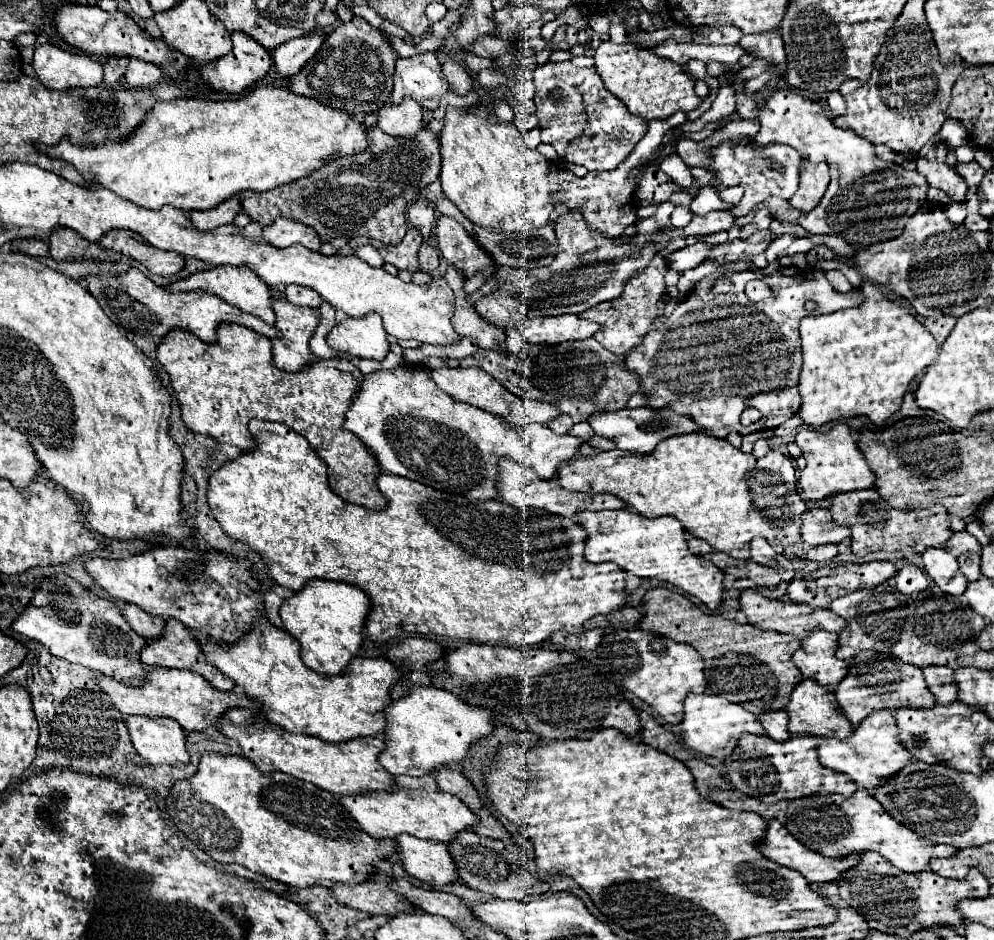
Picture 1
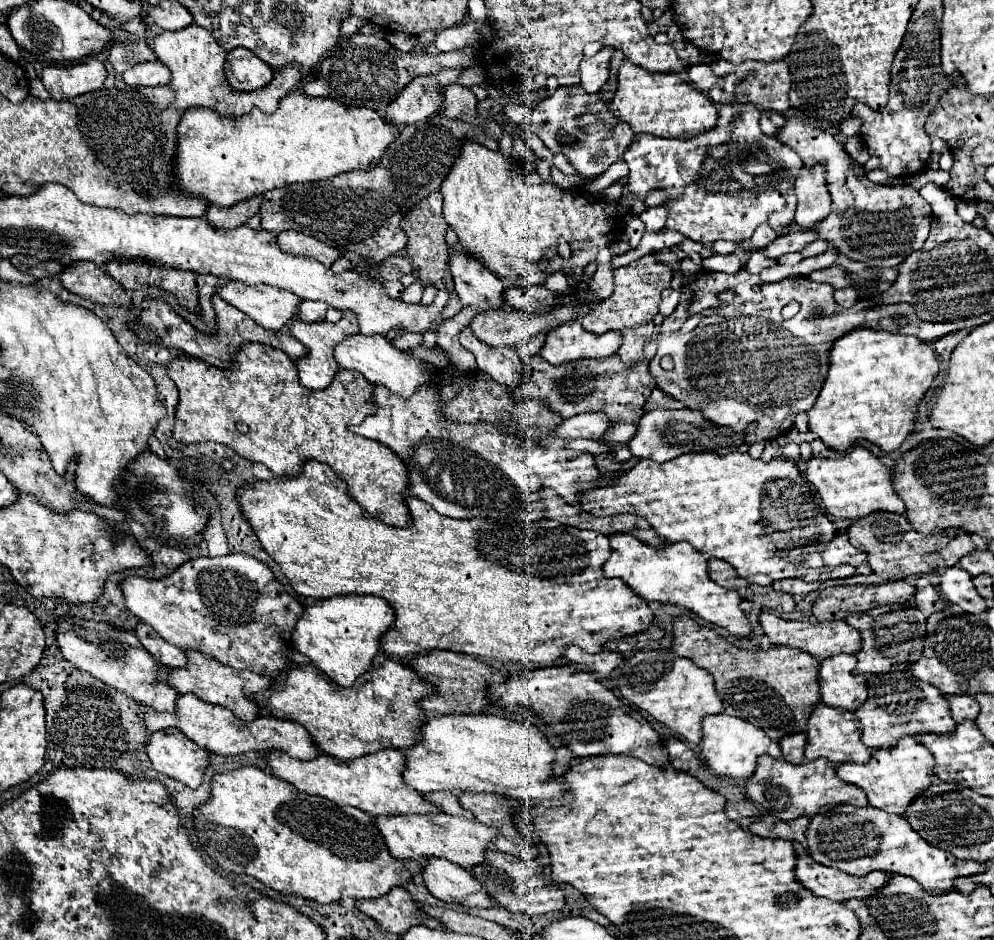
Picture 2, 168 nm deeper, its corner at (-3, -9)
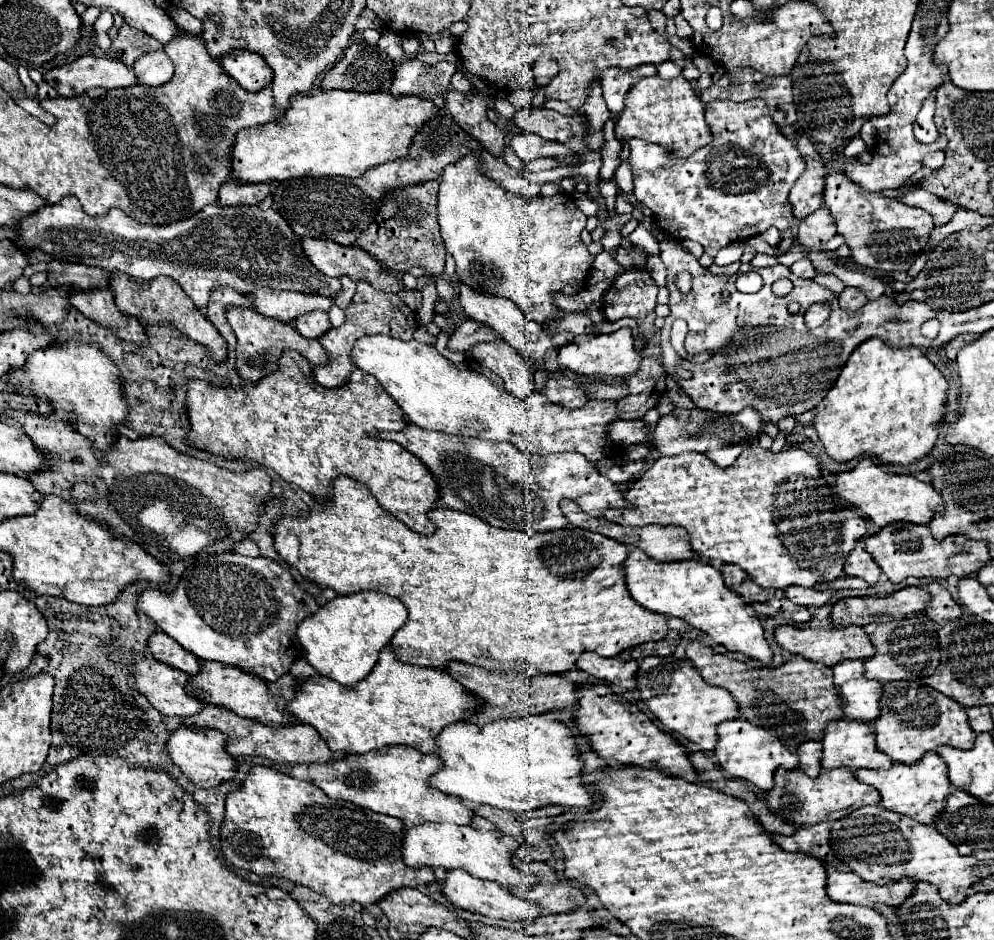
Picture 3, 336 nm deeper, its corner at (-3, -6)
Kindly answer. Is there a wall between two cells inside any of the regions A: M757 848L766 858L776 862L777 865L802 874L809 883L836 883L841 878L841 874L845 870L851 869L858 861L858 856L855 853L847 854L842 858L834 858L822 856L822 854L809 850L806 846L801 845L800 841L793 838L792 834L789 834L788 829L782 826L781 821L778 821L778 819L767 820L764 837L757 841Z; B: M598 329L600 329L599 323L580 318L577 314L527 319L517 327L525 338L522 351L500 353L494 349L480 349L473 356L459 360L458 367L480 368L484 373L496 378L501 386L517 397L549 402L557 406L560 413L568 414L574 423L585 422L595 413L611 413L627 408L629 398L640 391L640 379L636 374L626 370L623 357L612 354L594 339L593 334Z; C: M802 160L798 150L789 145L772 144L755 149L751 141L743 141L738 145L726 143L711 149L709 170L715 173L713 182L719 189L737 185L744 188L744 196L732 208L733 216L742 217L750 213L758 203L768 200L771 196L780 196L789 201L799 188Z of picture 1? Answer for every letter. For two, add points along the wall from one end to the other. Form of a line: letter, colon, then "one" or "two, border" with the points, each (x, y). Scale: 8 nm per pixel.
A: one
B: two, border (592, 337), (566, 340), (555, 344), (525, 343)
C: one

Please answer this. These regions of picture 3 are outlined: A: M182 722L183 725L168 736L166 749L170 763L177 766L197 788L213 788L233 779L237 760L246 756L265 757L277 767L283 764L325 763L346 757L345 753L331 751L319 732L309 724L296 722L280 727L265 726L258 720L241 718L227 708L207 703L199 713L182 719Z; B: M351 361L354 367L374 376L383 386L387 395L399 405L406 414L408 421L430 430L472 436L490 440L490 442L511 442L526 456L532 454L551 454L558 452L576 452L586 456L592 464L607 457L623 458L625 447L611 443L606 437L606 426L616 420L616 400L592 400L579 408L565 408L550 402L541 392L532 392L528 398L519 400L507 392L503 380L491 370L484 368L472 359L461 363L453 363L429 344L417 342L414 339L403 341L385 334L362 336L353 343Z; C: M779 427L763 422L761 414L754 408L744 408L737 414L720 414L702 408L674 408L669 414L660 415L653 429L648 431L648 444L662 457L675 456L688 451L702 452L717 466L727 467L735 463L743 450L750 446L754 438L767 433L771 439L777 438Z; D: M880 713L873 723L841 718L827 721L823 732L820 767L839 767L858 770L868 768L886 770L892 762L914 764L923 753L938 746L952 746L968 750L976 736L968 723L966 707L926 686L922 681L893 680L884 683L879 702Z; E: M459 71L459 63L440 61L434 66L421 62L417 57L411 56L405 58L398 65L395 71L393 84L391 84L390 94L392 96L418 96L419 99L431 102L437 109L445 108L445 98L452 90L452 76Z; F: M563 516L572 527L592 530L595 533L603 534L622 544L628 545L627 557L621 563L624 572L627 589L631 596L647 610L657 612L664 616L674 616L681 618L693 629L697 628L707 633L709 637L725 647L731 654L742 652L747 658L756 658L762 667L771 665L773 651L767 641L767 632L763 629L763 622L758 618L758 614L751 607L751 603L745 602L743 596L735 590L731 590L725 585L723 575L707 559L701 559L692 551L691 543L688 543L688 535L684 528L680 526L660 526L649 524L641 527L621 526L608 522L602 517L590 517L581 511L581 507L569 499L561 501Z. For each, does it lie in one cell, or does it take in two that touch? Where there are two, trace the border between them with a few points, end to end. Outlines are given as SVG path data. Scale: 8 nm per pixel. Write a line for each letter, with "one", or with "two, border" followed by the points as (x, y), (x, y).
A: two, border (183, 725), (195, 728), (210, 727), (218, 729), (225, 736), (226, 750), (237, 759)
B: one
C: one
D: two, border (872, 723), (871, 727), (874, 732), (875, 746), (893, 761)
E: one
F: two, border (629, 548), (631, 546), (640, 547), (649, 556), (658, 561), (686, 559), (697, 556)

